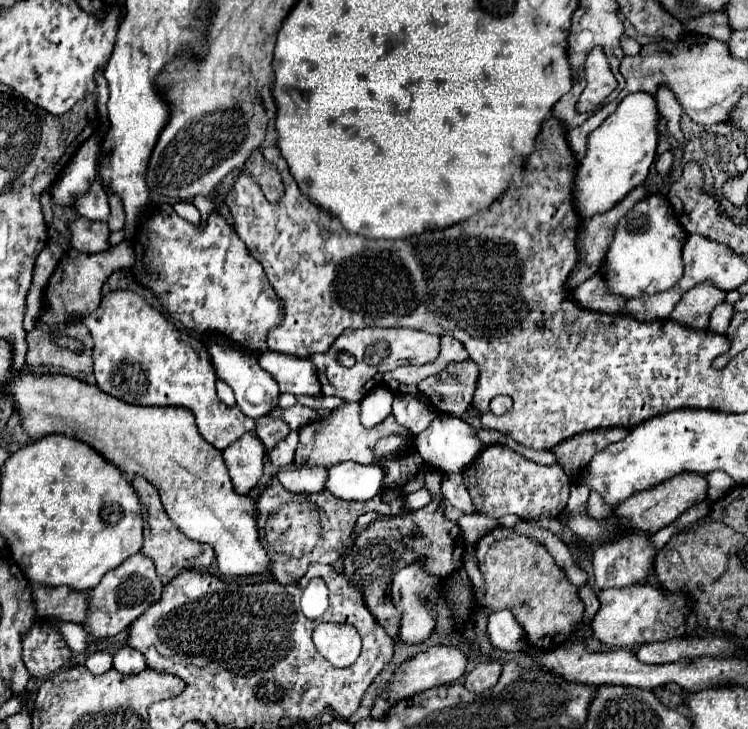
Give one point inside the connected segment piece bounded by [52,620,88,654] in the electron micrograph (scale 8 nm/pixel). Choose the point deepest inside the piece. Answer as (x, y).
(74, 633)

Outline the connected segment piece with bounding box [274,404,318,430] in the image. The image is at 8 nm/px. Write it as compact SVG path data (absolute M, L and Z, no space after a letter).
M296 404L296 406L288 408L288 410L276 408L274 414L280 416L280 418L286 418L286 422L290 424L292 430L298 430L298 428L302 428L304 424L310 424L310 422L314 422L314 420L318 418L318 414L316 414L312 408L304 408L304 406L300 406L300 404Z

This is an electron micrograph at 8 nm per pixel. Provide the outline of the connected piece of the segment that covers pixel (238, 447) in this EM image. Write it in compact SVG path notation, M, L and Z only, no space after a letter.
M252 432L244 434L224 450L224 460L238 494L248 494L258 484L264 466L264 452L264 444Z

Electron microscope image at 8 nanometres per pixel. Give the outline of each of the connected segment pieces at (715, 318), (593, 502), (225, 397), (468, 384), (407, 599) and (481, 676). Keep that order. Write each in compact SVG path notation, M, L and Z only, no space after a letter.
M722 302L720 308L714 308L710 314L710 330L716 334L724 334L728 330L728 324L732 320L732 306Z
M590 492L588 498L588 515L592 518L608 518L612 506L604 502L604 498L598 492Z
M218 380L218 382L216 382L216 388L218 388L218 398L220 398L224 404L228 404L228 406L234 406L234 404L236 404L234 392L232 392L232 388L228 388L228 384L226 384L224 380Z
M472 360L448 364L438 376L426 378L418 384L418 390L428 396L436 410L460 418L472 404L476 390L478 366Z
M412 564L412 566L406 566L402 568L394 580L392 580L392 590L390 590L390 598L392 598L392 604L400 610L400 632L398 632L398 638L404 642L404 644L420 644L424 640L428 640L428 636L432 634L434 630L434 618L430 614L430 610L420 602L422 598L430 598L432 600L432 592L436 592L436 584L440 582L436 576L430 576L426 574L424 570L420 570L422 566L420 564Z
M482 662L482 664L478 664L478 666L466 676L464 686L468 686L468 690L480 694L480 692L492 688L492 686L498 682L500 672L502 672L500 662Z

